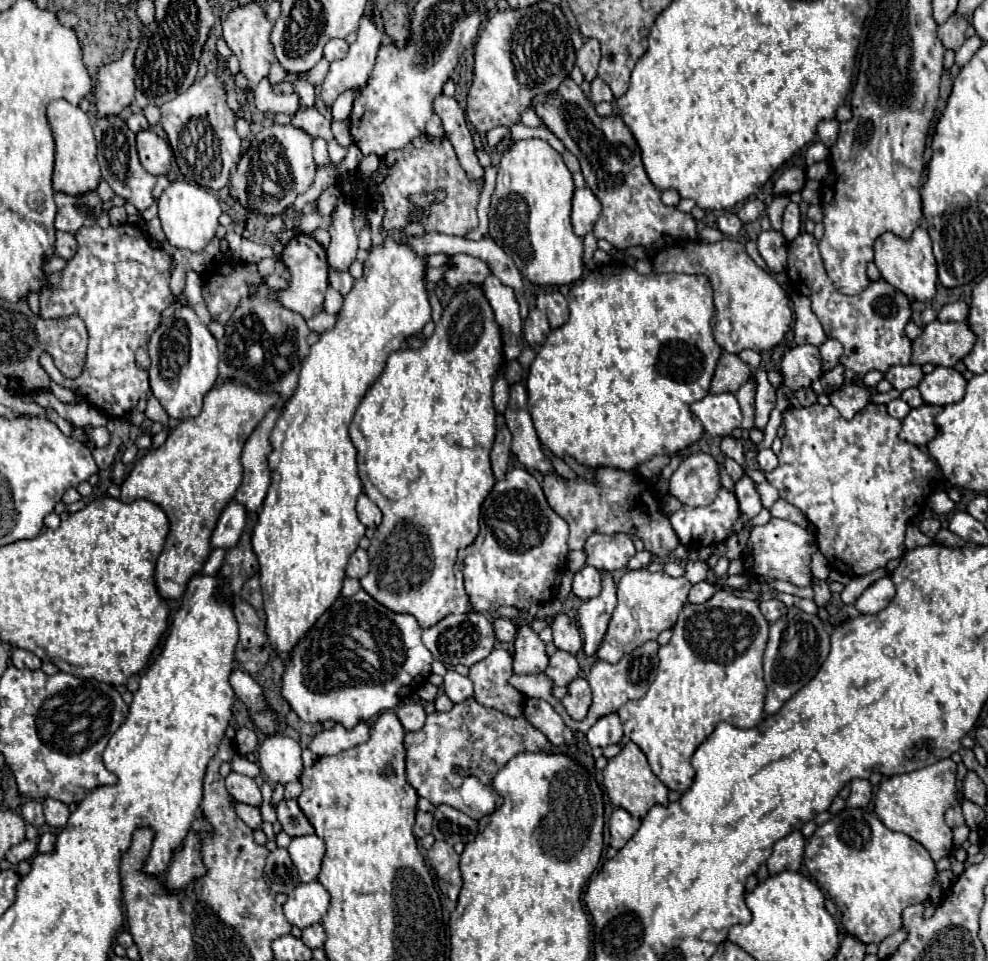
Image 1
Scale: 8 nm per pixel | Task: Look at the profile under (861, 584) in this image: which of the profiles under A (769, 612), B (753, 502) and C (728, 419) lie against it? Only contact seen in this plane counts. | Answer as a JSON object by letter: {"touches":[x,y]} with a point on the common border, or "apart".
{"A":"apart","B":"apart","C":"apart"}

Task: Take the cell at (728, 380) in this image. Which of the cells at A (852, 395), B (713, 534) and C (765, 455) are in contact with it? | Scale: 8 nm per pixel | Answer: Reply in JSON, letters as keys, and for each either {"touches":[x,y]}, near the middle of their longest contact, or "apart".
{"A":"apart","B":"apart","C":"apart"}

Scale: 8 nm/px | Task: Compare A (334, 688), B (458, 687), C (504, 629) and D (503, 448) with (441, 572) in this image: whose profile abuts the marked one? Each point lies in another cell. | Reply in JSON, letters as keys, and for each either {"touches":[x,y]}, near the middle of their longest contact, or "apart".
{"A":{"touches":[391,609]},"B":"apart","C":"apart","D":{"touches":[490,457]}}

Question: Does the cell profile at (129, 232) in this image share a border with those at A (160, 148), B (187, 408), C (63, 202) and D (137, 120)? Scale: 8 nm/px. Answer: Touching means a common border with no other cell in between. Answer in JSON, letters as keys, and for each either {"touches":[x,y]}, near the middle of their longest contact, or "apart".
{"A":"apart","B":{"touches":[153,332]},"C":{"touches":[83,226]},"D":"apart"}

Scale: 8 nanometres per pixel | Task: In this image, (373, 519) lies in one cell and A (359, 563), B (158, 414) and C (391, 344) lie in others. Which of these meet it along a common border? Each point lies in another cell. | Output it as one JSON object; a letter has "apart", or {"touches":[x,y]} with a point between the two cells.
{"A":"apart","B":"apart","C":{"touches":[356,512]}}

